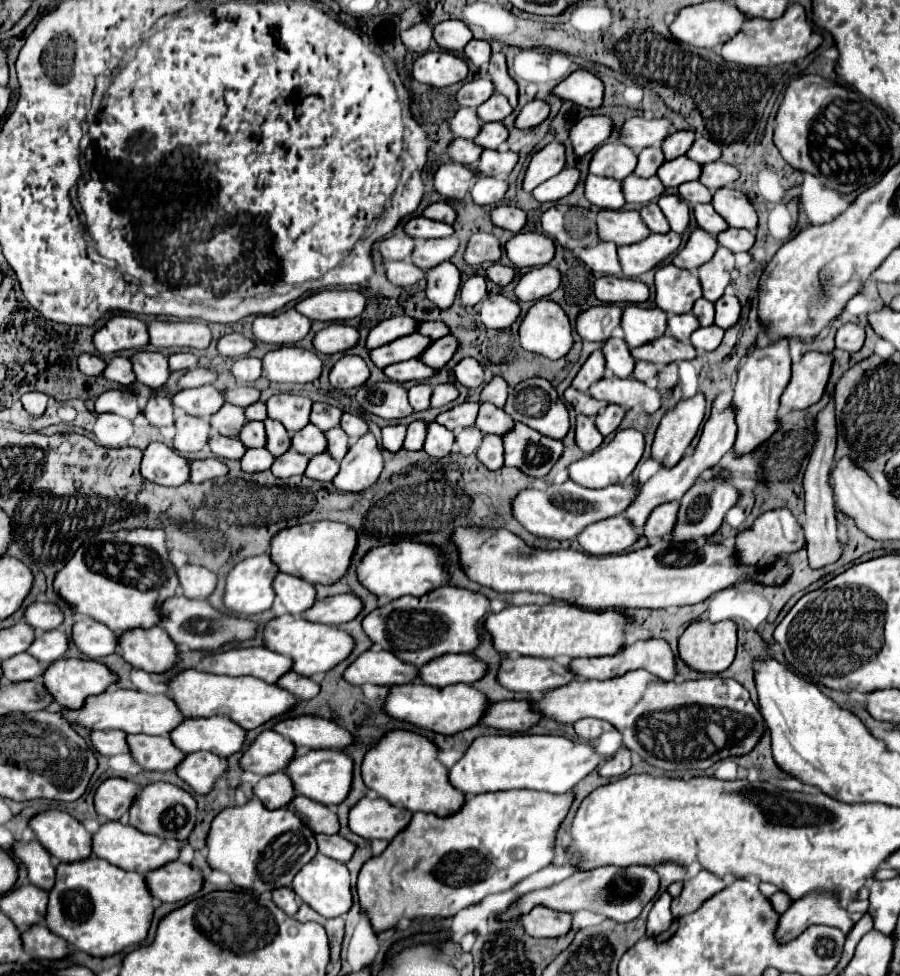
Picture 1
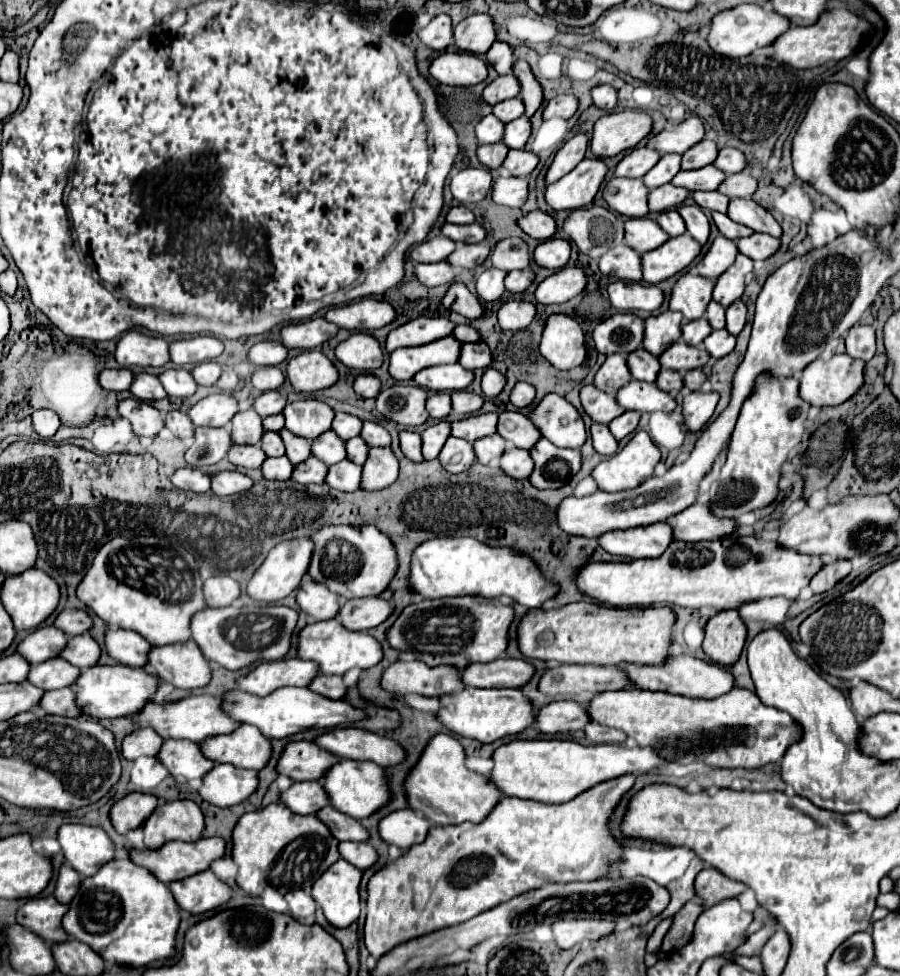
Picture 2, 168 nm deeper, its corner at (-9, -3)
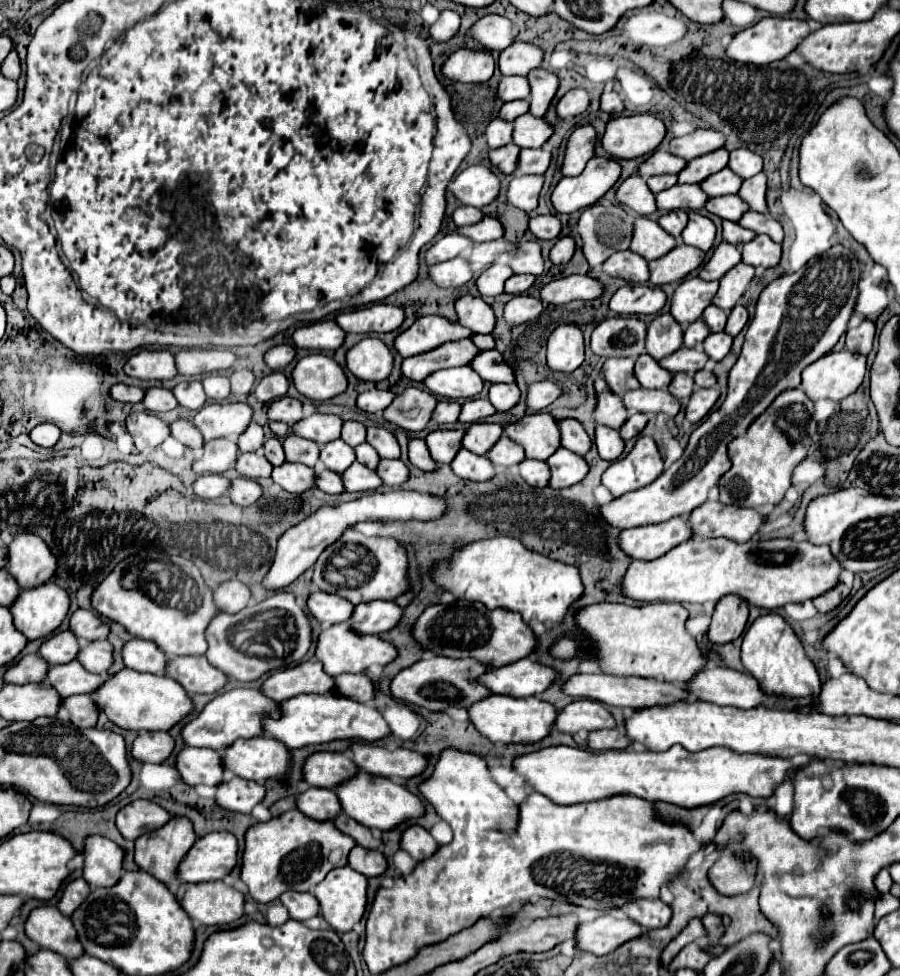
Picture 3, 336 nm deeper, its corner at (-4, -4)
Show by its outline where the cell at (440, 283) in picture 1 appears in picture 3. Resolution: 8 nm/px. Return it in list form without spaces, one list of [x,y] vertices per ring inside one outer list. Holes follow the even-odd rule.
[[[463,296],[455,302],[459,324],[473,328],[475,334],[491,334],[495,328],[495,314],[483,298]]]

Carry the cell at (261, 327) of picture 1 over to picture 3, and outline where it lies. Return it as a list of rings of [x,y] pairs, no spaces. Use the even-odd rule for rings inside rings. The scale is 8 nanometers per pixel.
[[[319,320],[313,322],[309,326],[301,326],[295,330],[293,340],[299,348],[307,348],[307,350],[337,350],[343,340],[345,340],[345,332],[335,324],[335,320]]]

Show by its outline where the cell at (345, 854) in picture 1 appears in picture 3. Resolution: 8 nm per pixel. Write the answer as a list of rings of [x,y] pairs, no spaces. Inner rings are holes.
[[[355,846],[349,854],[349,866],[367,878],[381,876],[387,870],[387,858],[381,850],[369,850],[363,846]]]

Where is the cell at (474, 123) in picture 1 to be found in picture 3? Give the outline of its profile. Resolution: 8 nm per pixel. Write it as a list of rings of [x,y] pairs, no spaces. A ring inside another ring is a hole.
[[[495,118],[489,122],[485,136],[487,136],[489,148],[507,146],[513,140],[513,122],[507,122],[503,118]]]

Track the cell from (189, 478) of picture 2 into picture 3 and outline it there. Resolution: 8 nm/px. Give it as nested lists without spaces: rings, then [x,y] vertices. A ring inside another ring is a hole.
[[[209,474],[209,476],[201,476],[195,484],[193,490],[199,498],[209,498],[215,500],[223,494],[227,494],[231,488],[231,480],[227,480],[225,476],[217,476],[217,474]]]

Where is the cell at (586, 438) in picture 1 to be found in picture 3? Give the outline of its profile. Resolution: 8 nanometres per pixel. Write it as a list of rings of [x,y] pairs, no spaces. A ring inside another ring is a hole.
[[[597,426],[595,430],[595,444],[599,450],[599,456],[603,460],[617,460],[625,448],[625,442],[621,440],[619,432],[609,426]]]

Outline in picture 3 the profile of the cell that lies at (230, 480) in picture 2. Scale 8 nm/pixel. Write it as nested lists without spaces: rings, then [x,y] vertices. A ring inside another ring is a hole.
[[[249,478],[233,480],[233,492],[229,492],[231,502],[235,502],[239,506],[251,506],[261,496],[263,496],[263,488],[255,480],[249,480]]]

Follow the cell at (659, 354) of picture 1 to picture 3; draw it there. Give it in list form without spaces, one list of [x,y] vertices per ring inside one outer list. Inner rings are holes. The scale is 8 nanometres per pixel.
[[[679,348],[677,352],[673,352],[671,356],[667,356],[665,360],[661,360],[659,364],[669,370],[671,374],[677,374],[677,372],[687,372],[687,374],[695,374],[699,372],[705,362],[709,360],[709,356],[703,352],[703,350],[693,350],[693,348]]]

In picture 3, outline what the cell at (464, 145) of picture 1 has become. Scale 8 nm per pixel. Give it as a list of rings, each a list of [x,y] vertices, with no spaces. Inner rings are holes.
[[[507,144],[505,148],[497,148],[489,152],[491,164],[499,168],[503,174],[513,174],[517,170],[517,158],[521,148],[517,144]]]

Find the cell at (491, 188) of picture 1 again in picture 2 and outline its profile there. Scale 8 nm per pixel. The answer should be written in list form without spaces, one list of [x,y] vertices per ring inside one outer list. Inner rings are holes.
[[[502,165],[496,172],[498,175],[492,186],[492,201],[496,205],[522,207],[526,197],[528,197],[528,180],[530,175],[514,177]]]

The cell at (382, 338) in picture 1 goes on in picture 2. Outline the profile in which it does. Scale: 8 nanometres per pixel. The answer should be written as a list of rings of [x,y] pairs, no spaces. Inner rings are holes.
[[[418,317],[390,331],[386,339],[386,349],[394,351],[398,347],[416,347],[422,343],[432,343],[436,339],[448,337],[452,329],[454,323],[446,317]]]

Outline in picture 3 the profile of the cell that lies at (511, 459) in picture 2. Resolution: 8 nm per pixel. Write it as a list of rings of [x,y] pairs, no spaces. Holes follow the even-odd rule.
[[[523,460],[519,464],[519,474],[523,480],[535,488],[545,488],[549,484],[549,466],[539,460]]]

